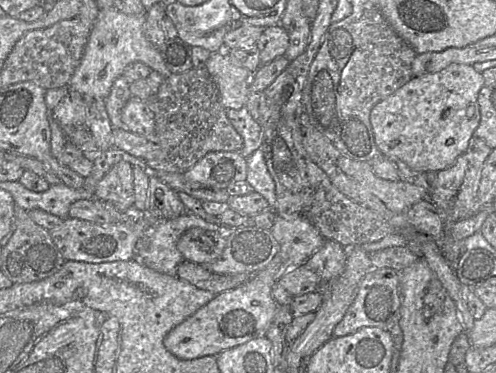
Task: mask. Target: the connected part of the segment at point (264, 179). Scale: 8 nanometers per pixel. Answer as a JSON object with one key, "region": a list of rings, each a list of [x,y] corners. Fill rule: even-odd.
{"region":[[[261,149],[254,151],[247,159],[248,183],[254,192],[262,195],[268,202],[271,209],[276,207],[275,182],[269,173],[264,153]]]}

